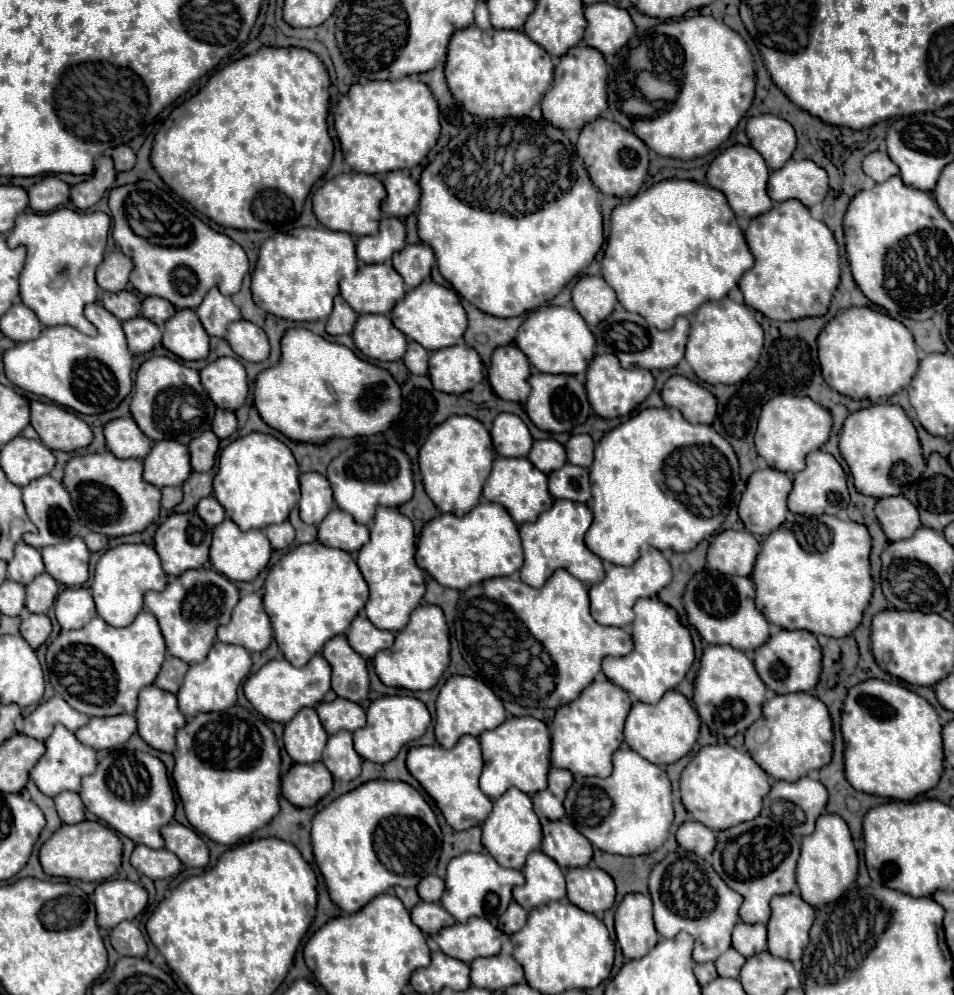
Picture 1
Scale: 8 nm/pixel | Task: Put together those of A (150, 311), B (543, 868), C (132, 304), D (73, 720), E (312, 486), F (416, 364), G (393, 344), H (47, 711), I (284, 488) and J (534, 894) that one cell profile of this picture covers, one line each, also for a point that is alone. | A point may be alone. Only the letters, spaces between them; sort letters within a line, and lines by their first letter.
A
B J
C
D H
E
F
G
I

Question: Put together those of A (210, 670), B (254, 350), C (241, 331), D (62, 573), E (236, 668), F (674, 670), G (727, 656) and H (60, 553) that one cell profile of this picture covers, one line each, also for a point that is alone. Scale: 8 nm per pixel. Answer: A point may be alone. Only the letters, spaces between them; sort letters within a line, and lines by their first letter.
A E
B C
D H
F
G

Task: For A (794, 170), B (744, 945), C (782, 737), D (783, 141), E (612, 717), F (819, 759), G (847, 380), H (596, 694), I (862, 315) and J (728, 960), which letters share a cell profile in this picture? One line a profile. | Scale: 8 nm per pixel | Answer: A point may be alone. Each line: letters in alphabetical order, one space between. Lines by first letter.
A
B
C F
D
E H
G I
J

